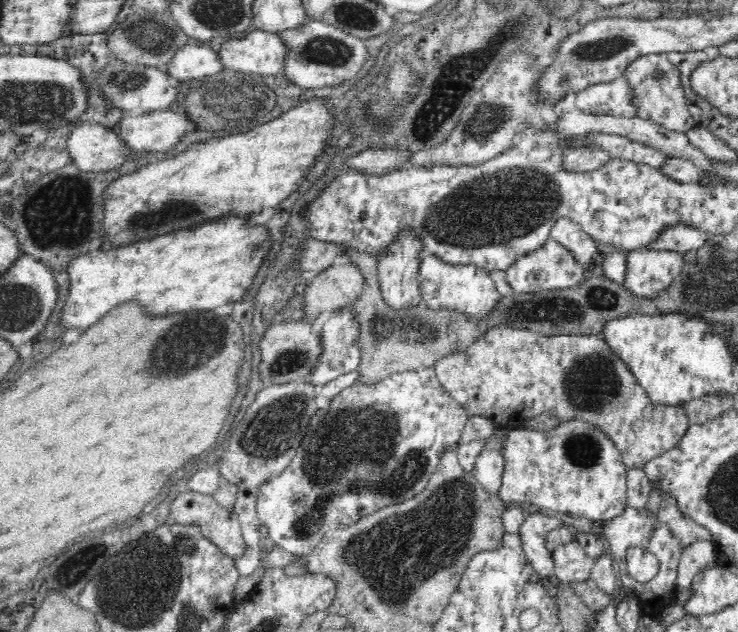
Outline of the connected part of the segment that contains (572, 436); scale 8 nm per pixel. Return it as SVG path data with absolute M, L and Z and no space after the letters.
M584 418L560 420L548 430L515 428L508 436L504 452L504 468L500 488L495 498L507 508L501 516L505 532L518 533L524 523L524 509L540 509L549 514L559 512L595 522L618 516L627 505L627 466L616 443L600 429L600 426Z

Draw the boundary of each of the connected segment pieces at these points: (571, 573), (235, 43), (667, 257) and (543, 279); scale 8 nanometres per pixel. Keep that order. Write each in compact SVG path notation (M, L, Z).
M576 533L570 542L560 544L551 552L554 576L561 582L574 579L587 579L591 576L595 559L589 556L576 539Z
M254 30L243 38L220 42L215 55L223 69L268 76L280 70L284 50L275 34Z
M670 250L625 252L622 287L640 302L661 298L684 267L683 254Z
M549 236L542 247L516 258L505 274L515 296L522 296L535 293L547 294L555 290L576 287L587 278L586 270L587 266L576 257L574 251Z

